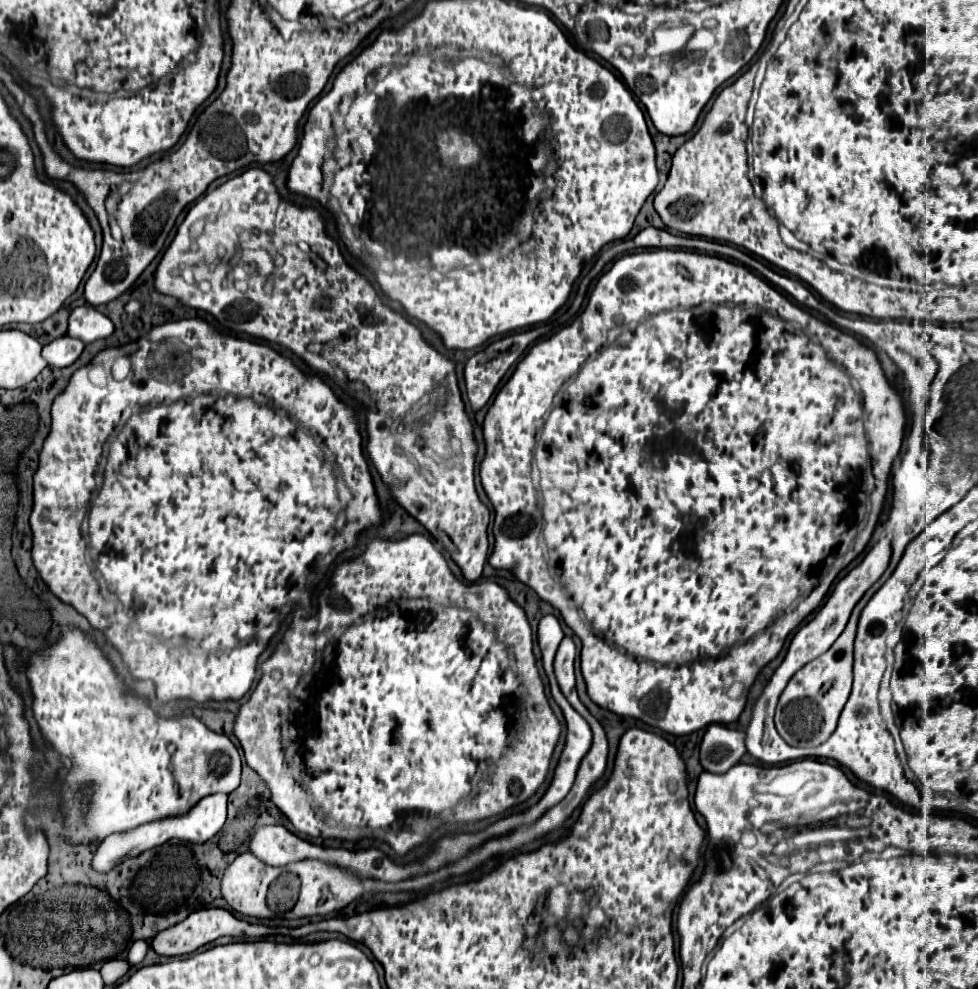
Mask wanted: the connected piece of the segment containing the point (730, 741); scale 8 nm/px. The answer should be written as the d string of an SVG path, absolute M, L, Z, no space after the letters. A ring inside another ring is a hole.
M722 724L708 726L700 744L700 764L708 772L726 772L744 756L744 732Z

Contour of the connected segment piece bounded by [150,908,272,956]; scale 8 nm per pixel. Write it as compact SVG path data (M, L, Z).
M202 908L202 910L192 912L184 922L176 924L176 926L172 926L168 930L162 930L160 934L156 934L156 938L150 940L150 946L160 956L186 956L186 954L192 954L198 948L214 942L220 936L264 938L266 934L272 934L272 932L266 932L264 924L248 924L248 922L244 922L242 928L238 924L242 924L242 920L238 920L230 910L224 910L224 908Z

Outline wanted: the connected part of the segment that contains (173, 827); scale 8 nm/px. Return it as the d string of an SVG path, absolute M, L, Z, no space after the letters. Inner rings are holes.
M212 794L208 798L202 798L192 810L188 810L188 814L180 814L180 818L164 818L164 820L156 820L156 822L148 822L144 826L138 826L136 830L128 830L128 834L110 834L108 838L104 838L104 842L98 846L96 856L92 860L92 866L98 872L108 872L112 870L118 862L138 856L144 850L156 848L160 844L164 844L166 840L172 838L180 838L186 842L206 842L210 840L214 834L218 834L226 822L226 794Z

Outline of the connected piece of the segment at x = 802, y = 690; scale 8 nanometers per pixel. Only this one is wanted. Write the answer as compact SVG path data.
M836 642L828 652L808 662L788 682L776 708L776 730L790 746L820 746L836 730L838 716L848 700L852 686L852 648L850 642Z

